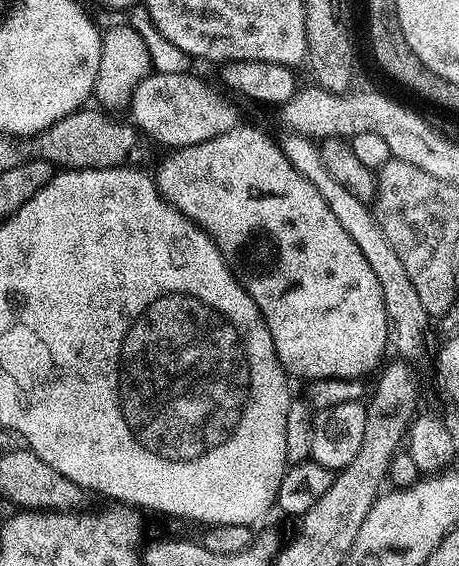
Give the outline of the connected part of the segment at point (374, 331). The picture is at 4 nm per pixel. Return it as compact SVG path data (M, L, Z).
M237 125L234 129L214 137L210 141L181 147L169 155L172 156L157 171L154 171L156 187L164 194L165 201L175 205L186 218L198 224L218 245L218 249L227 259L229 267L236 272L237 279L248 290L250 297L254 297L254 301L270 329L270 337L276 346L280 364L283 365L289 376L296 378L297 375L300 379L308 379L307 381L322 378L359 379L367 377L366 375L370 374L372 370L375 372L385 358L385 356L383 357L384 350L390 347L386 301L382 301L382 289L378 285L378 277L374 277L374 269L370 269L366 257L362 257L362 249L358 249L358 245L354 245L350 233L346 233L346 229L342 229L342 225L338 225L338 217L334 217L334 213L330 213L330 205L326 205L326 201L322 201L322 193L318 193L318 189L314 189L314 185L310 185L310 181L306 181L306 177L302 177L302 173L298 173L298 169L294 169L294 165L290 165L290 161L286 161L279 144L254 127Z

